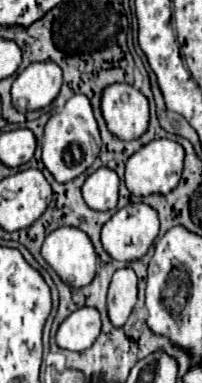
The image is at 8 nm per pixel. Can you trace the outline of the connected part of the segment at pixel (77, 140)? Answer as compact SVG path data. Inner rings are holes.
M76 94L66 102L62 112L56 112L48 120L42 140L42 162L48 168L48 172L54 176L54 180L64 184L74 180L94 164L100 146L102 146L102 138L92 112L92 104L84 94Z

